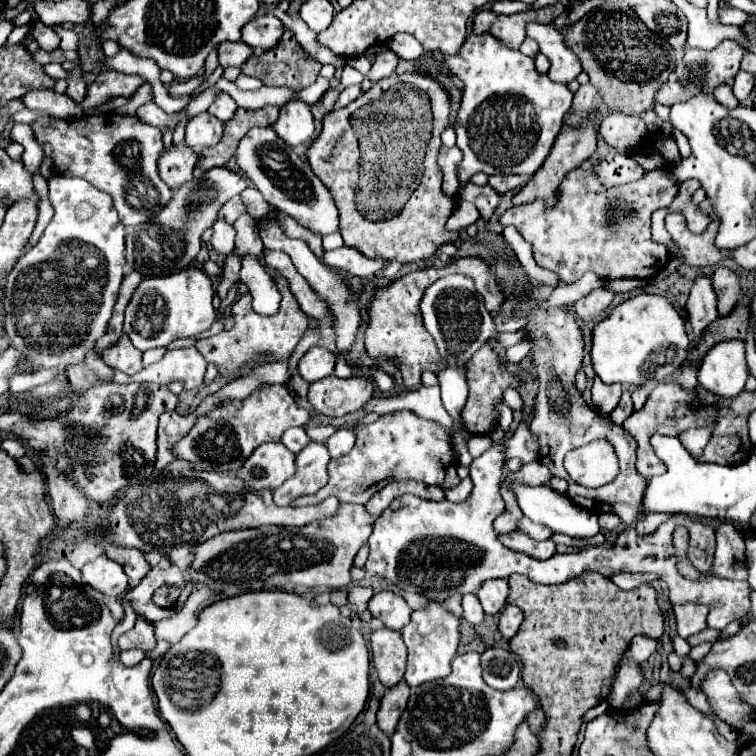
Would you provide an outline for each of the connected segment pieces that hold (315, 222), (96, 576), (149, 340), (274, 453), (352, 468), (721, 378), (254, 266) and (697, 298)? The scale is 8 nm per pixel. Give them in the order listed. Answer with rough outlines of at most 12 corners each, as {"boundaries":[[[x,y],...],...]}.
{"boundaries":[[[272,127],[250,129],[238,167],[278,211],[340,231],[326,185]],[[100,555],[82,567],[82,581],[102,595],[120,597],[128,577]],[[188,267],[144,279],[124,333],[140,351],[204,333],[212,281]],[[282,443],[252,451],[234,475],[254,491],[294,475],[296,455]],[[410,411],[356,427],[330,459],[330,495],[368,503],[374,485],[460,483],[450,431]],[[722,341],[702,357],[698,381],[722,399],[744,389],[744,341]],[[254,257],[240,259],[240,281],[260,315],[274,315],[280,293],[270,271]],[[710,277],[694,281],[686,313],[696,337],[718,319]]]}

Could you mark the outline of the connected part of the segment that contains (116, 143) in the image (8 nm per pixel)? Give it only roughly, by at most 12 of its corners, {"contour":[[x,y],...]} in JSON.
{"contour":[[124,115],[40,117],[60,175],[112,195],[122,225],[172,199],[160,129]]}

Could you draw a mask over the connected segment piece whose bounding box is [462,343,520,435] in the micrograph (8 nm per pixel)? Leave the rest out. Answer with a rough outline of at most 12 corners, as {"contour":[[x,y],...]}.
{"contour":[[492,343],[466,361],[470,395],[462,423],[472,435],[490,435],[494,405],[520,387]]}

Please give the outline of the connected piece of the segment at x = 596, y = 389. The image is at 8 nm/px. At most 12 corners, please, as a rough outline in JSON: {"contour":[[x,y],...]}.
{"contour":[[598,377],[592,385],[592,403],[610,415],[622,395],[620,383],[606,385]]}

